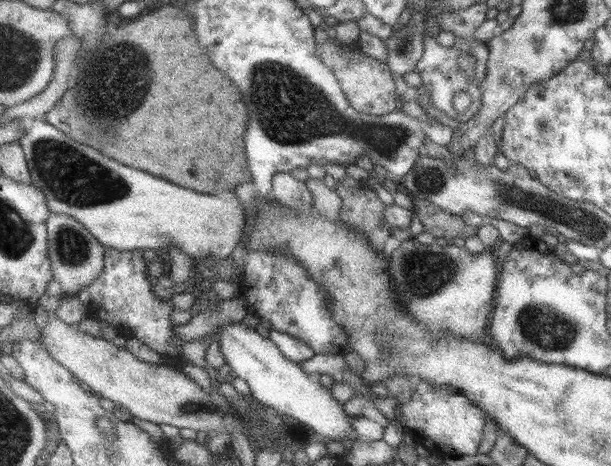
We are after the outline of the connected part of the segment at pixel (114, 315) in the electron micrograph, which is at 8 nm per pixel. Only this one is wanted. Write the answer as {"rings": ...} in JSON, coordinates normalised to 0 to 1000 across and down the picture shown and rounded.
{"rings":[[[177,530],[172,543],[172,579],[151,607],[147,618],[137,618],[128,637],[149,659],[151,676],[159,687],[185,695],[195,717],[203,723],[231,727],[249,749],[264,760],[275,758],[278,766],[291,766],[295,753],[285,740],[285,693],[278,689],[285,655],[255,637],[249,624],[250,597],[239,592],[239,564],[232,536],[193,539]]]}

